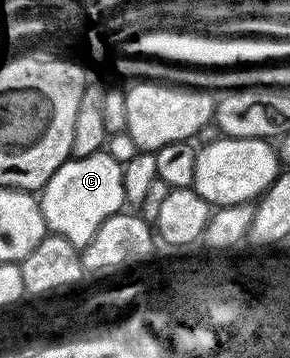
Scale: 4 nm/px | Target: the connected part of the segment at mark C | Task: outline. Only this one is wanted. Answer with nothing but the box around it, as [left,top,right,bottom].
[37,151,124,245]

